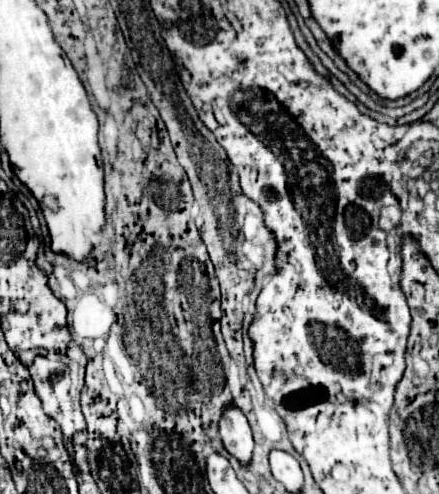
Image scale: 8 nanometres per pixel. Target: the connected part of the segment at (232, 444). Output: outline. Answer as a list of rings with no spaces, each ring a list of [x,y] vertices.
[[[228,407],[220,419],[220,439],[224,449],[236,457],[242,465],[248,465],[252,459],[252,429],[238,407]]]

